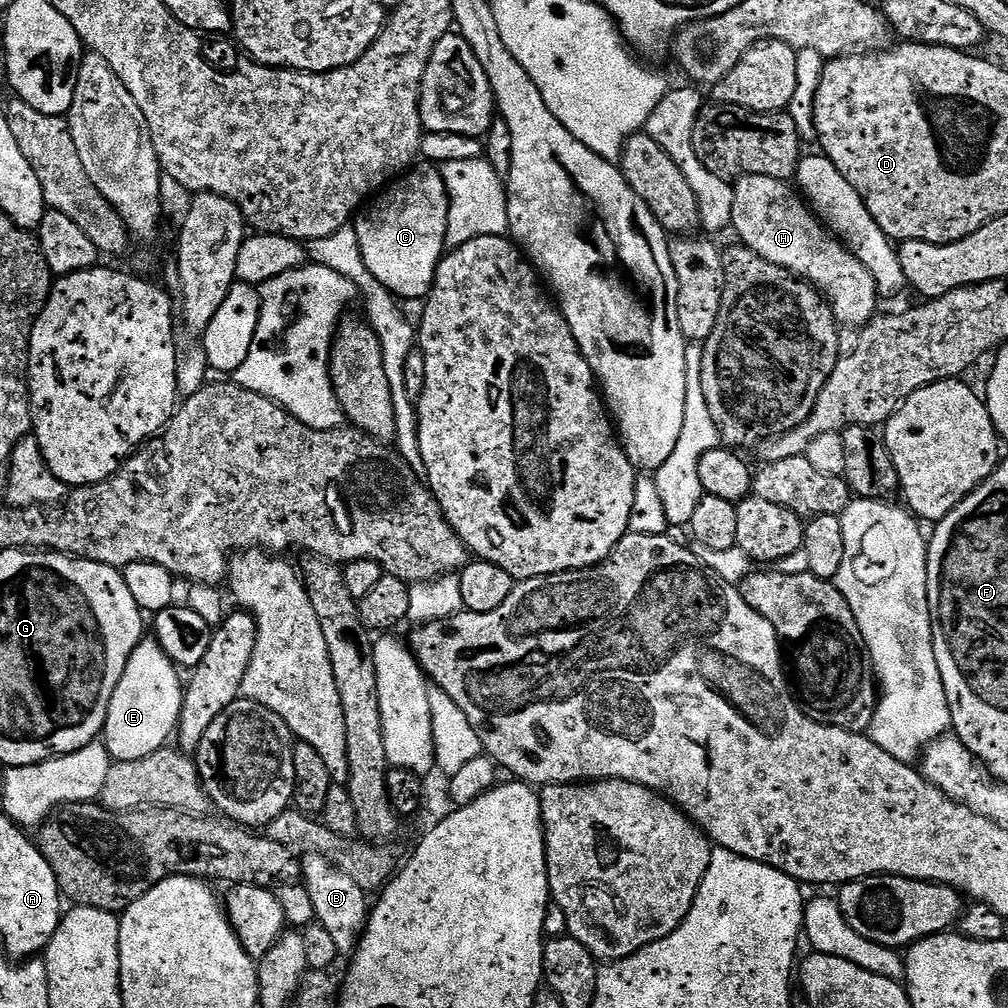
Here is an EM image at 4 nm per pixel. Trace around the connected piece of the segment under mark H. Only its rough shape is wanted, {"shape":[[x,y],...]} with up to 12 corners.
{"shape":[[791,183],[734,184],[731,231],[807,280],[841,325],[877,315],[870,270]]}

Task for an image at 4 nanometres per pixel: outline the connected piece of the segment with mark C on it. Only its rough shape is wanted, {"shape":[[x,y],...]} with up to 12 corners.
{"shape":[[436,166],[389,183],[354,224],[370,274],[423,301],[448,244]]}

